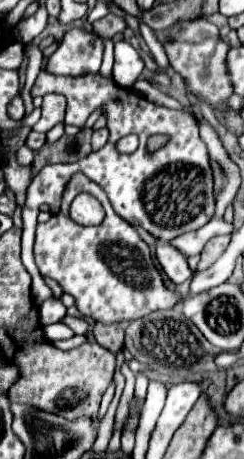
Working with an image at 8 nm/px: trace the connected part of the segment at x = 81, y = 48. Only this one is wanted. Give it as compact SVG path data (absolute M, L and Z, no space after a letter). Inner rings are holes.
M72 29L64 35L56 53L48 59L46 71L52 75L96 73L102 63L102 41L84 29Z

